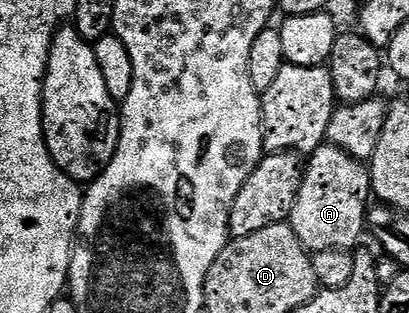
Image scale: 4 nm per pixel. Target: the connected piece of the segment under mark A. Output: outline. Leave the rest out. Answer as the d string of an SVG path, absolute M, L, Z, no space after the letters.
M326 142L308 157L303 186L299 186L299 198L295 198L295 210L291 210L287 223L311 254L347 252L362 243L361 235L367 232L370 207L368 167L341 148Z

